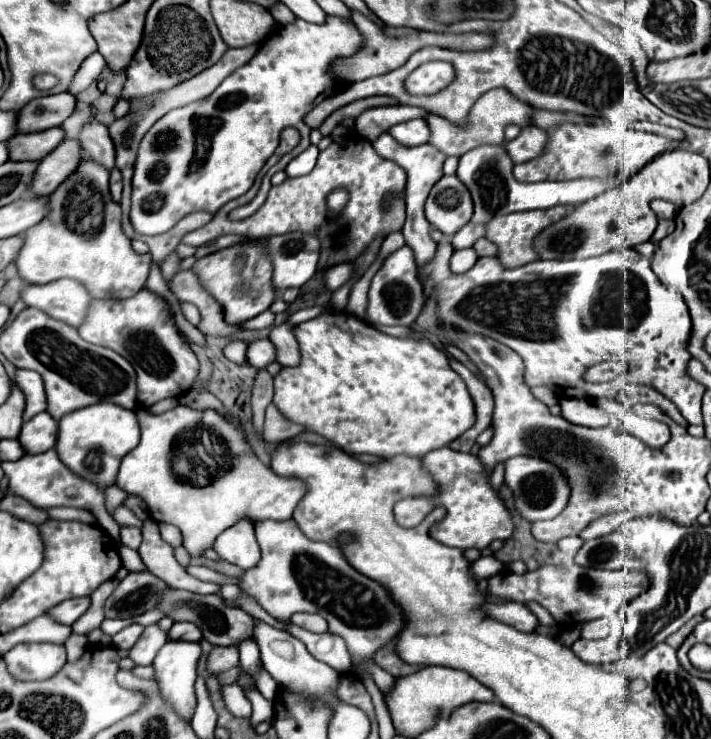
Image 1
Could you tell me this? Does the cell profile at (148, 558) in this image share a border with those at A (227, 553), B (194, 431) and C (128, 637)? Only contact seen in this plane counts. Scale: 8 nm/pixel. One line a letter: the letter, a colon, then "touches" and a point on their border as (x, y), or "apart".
A: apart
B: touches (155, 521)
C: apart

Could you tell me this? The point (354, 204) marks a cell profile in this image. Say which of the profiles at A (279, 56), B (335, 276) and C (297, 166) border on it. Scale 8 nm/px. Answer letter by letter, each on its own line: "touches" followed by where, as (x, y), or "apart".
A: touches (264, 202)
B: touches (331, 267)
C: touches (309, 171)

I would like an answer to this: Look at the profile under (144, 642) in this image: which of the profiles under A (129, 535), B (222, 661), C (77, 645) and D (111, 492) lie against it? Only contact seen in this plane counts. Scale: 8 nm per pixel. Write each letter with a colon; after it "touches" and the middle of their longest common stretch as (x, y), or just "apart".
A: apart
B: apart
C: apart
D: apart

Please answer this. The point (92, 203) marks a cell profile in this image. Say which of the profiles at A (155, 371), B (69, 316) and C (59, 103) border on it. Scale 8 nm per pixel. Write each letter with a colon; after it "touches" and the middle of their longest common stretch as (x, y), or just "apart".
A: touches (119, 299)
B: touches (64, 278)
C: apart

